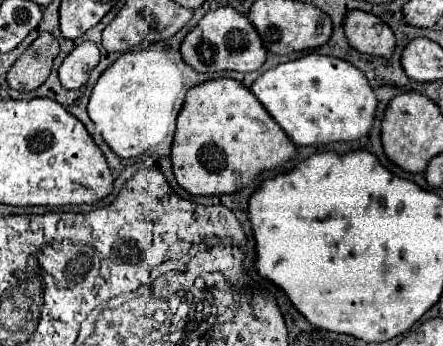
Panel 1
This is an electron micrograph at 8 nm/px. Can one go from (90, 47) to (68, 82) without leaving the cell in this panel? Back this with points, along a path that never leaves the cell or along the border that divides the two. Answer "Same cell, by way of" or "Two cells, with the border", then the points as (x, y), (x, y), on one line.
Same cell, by way of (66, 69)

